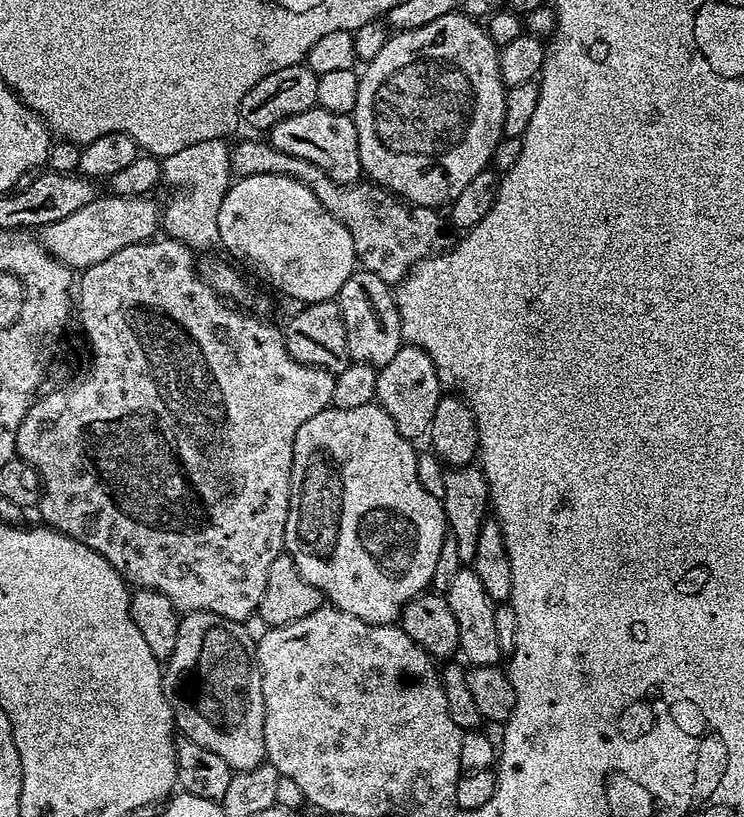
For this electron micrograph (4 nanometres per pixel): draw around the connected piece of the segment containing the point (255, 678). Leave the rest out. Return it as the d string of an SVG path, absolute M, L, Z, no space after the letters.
M209 612L183 613L183 615L180 616L178 634L174 638L174 650L170 654L170 658L163 665L162 675L164 677L164 693L172 707L172 719L175 727L178 729L179 735L183 737L183 739L189 740L190 742L198 742L198 746L202 746L204 749L218 754L218 758L222 758L222 762L226 762L226 766L230 766L233 773L254 770L258 765L265 763L264 699L262 698L260 668L256 664L256 641L250 638L250 634L246 634L246 630L241 621L222 618L218 614L210 614Z

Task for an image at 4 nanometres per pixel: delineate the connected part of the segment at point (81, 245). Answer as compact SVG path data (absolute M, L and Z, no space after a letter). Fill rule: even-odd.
M100 194L95 200L86 202L86 206L74 210L74 214L69 214L58 222L50 222L45 228L39 229L38 239L55 260L61 260L64 265L73 270L83 270L110 258L110 254L118 254L118 250L126 246L142 244L153 239L161 227L161 215L161 205L156 205L148 196Z

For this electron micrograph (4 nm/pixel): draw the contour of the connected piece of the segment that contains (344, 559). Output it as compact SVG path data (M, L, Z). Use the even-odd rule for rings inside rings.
M373 402L366 406L357 406L355 410L338 410L329 407L322 410L322 414L314 414L314 418L308 419L298 430L298 438L294 438L294 458L292 459L292 477L290 478L290 502L286 514L286 534L284 535L284 552L290 558L294 558L294 566L298 566L298 574L310 582L310 586L316 586L322 590L325 601L331 607L342 610L346 614L352 614L354 618L362 618L367 624L396 624L400 618L400 611L408 605L421 592L429 591L434 570L438 563L438 554L441 553L445 536L449 535L448 523L444 517L444 505L441 500L434 498L418 482L418 455L413 441L402 438L398 434L398 426L382 410L380 405Z

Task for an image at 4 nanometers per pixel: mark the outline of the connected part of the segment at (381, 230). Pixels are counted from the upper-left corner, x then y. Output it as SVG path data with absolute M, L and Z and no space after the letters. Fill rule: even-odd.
M267 139L244 140L231 149L232 170L237 177L254 174L278 174L289 176L305 184L311 192L326 206L346 230L350 230L350 238L354 238L357 265L370 274L378 274L382 282L395 286L412 271L415 264L420 264L428 256L443 252L449 247L450 240L444 237L446 220L434 208L411 205L406 200L371 182L355 184L339 184L322 170L322 166L314 166L306 158L294 158L294 154L286 154L278 150Z

